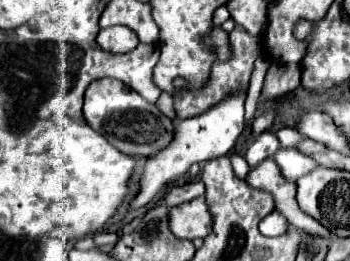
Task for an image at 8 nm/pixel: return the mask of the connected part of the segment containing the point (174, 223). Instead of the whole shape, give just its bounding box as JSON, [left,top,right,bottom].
[169,196,213,238]

